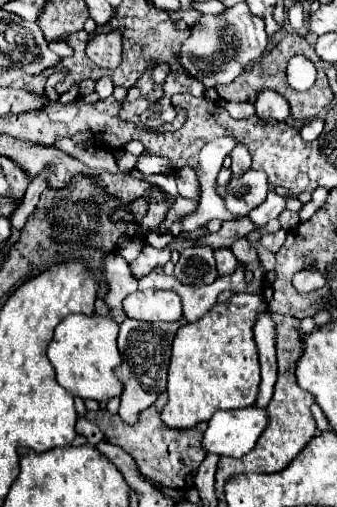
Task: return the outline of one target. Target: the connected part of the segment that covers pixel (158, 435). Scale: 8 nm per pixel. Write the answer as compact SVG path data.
M161 393L159 399L145 411L139 413L137 423L127 425L121 421L119 415L111 415L107 409L97 409L97 411L87 411L85 419L95 421L97 427L105 433L105 441L123 447L127 453L131 453L145 477L153 477L153 481L161 483L163 487L185 491L193 487L193 477L205 459L205 449L201 449L201 437L207 429L207 423L197 425L195 429L173 429L161 421L161 409L167 403L167 393Z

